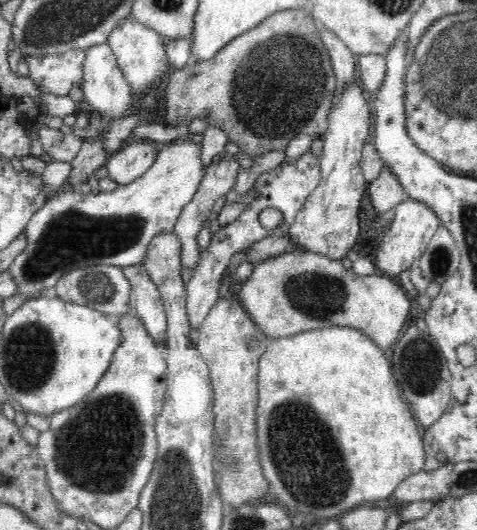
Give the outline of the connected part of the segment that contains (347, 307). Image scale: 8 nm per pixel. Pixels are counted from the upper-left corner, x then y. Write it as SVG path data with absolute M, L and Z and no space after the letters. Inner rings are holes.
M284 252L262 260L258 266L254 266L250 278L241 284L236 297L251 320L270 340L298 335L312 329L344 326L362 331L386 352L400 338L412 308L409 295L396 279L388 275L358 276L352 270L345 269L341 261L331 260L314 252Z

